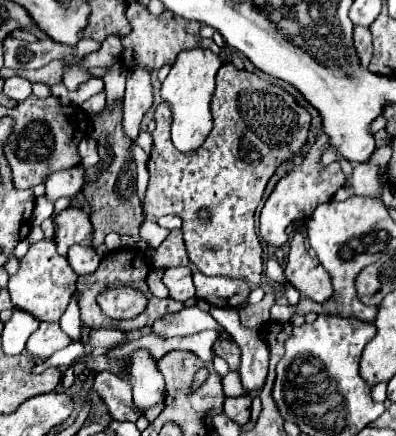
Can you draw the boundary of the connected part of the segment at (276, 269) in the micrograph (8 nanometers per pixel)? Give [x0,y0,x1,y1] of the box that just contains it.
[266,259,284,281]

